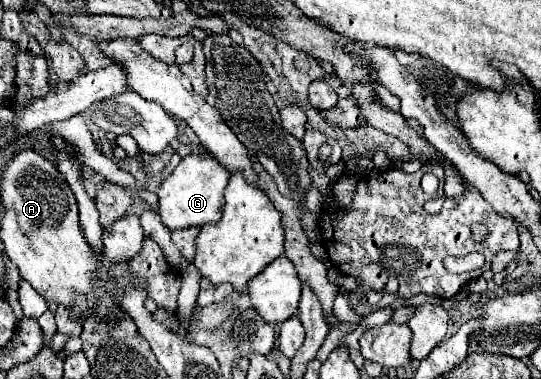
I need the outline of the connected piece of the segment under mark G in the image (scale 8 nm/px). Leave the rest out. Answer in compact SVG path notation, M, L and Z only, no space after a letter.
M201 150L185 156L173 174L159 186L159 216L169 230L213 224L221 220L223 190L229 182L229 170L221 166L211 152Z

